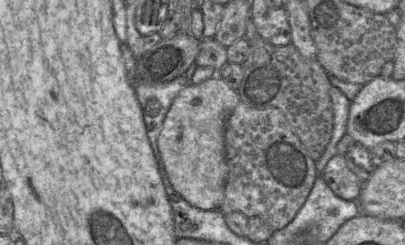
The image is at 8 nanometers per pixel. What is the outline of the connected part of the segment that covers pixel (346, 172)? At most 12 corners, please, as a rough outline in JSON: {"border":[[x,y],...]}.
{"border":[[344,155],[319,175],[344,200],[357,200],[364,185]]}

